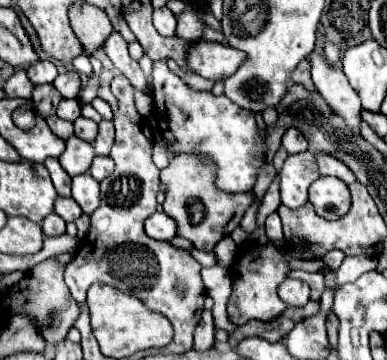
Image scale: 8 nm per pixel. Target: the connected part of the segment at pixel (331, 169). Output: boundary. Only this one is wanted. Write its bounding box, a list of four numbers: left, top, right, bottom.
[315,154,355,184]

